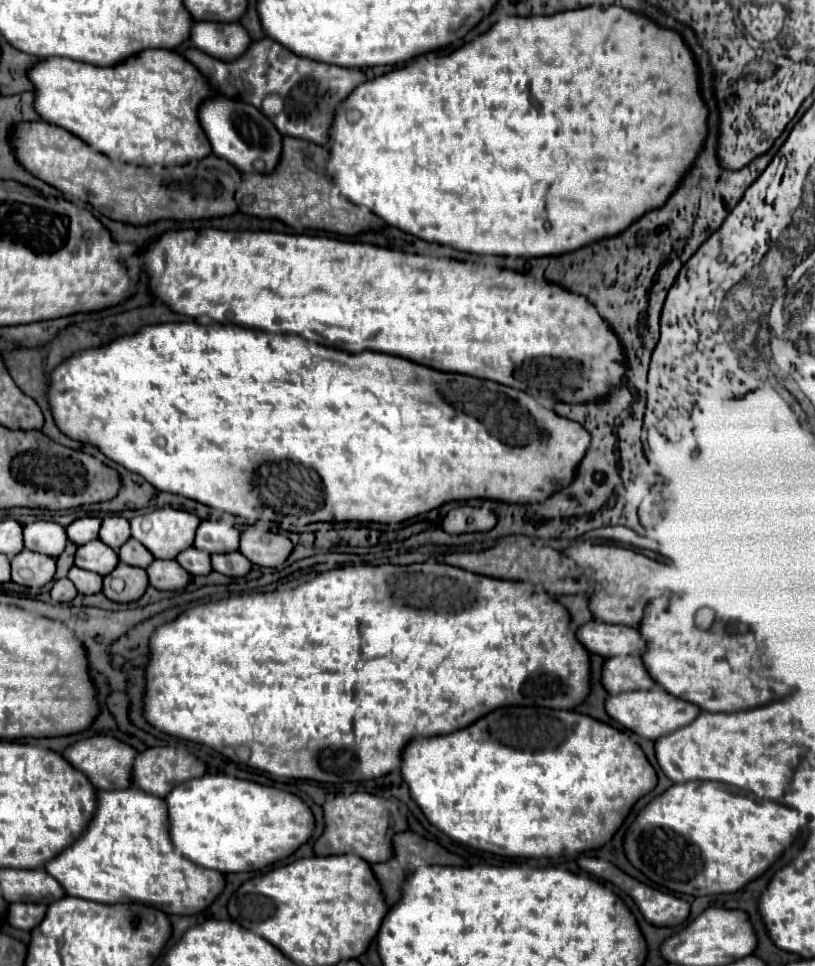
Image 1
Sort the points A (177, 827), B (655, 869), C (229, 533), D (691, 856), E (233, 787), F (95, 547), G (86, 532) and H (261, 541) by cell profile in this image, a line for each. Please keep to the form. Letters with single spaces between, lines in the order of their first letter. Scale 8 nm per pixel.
A E
B D
C
F
G
H

